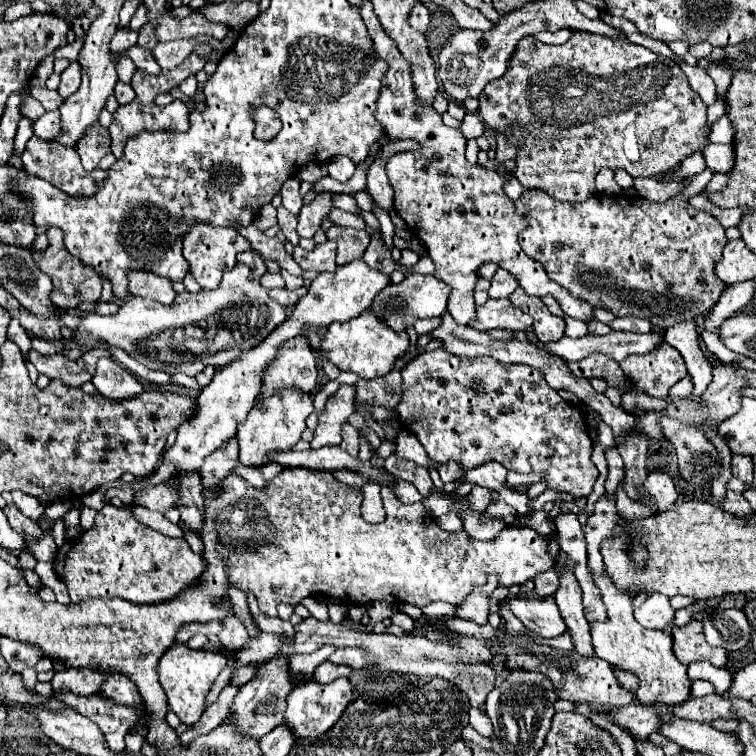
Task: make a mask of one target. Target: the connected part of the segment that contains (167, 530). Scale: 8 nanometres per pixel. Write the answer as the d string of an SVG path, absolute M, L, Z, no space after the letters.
M134 508L132 510L134 516L138 516L136 520L144 520L146 526L166 534L166 536L172 536L172 538L185 539L184 532L180 530L178 524L172 524L164 514L158 514L158 512L152 512L152 510L144 510L144 508Z

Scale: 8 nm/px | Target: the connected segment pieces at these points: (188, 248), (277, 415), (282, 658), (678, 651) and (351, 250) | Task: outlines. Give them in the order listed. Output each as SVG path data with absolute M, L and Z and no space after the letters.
M198 222L190 228L190 232L184 236L184 258L190 262L190 272L194 274L196 282L201 288L218 288L222 274L234 268L236 254L246 252L250 248L248 240L240 236L234 228L214 228L210 224Z
M286 388L276 396L256 402L248 418L238 426L236 438L240 442L240 462L246 468L262 468L270 464L268 454L280 450L292 450L300 440L300 434L306 430L306 418L314 410L312 398L296 388Z
M280 654L268 660L262 668L260 674L250 680L246 686L240 688L240 692L234 698L234 704L230 706L230 714L236 714L236 724L238 732L242 738L262 738L266 732L276 728L282 718L284 718L284 708L286 708L286 696L292 692L292 684L288 680L288 656Z
M692 620L682 628L674 628L672 640L674 640L674 644L672 644L674 656L682 664L692 664L692 662L704 660L704 662L710 662L712 666L724 668L728 662L728 654L724 648L714 648L704 640L702 624L698 620Z
M330 226L326 232L328 240L334 240L338 244L338 266L344 266L352 260L362 258L370 236L364 230L356 230L356 228L348 228L348 226Z

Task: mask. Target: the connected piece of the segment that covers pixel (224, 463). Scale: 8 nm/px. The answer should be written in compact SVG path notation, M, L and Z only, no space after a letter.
M232 438L204 460L200 468L202 492L218 492L222 486L222 480L236 466L238 466L238 444L236 444L236 438Z

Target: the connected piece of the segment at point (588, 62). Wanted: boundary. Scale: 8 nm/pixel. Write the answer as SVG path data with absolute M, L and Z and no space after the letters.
M576 30L572 32L570 40L562 46L548 46L538 42L534 36L528 36L524 40L520 40L508 70L504 76L500 76L500 80L492 80L492 84L486 84L484 92L478 96L478 116L480 120L492 128L494 132L502 132L506 136L512 134L512 126L514 124L522 124L528 130L528 138L524 138L520 142L520 150L516 154L516 170L514 176L516 180L526 186L526 188L542 188L546 190L550 196L564 200L564 202L584 202L590 196L597 194L595 185L596 174L600 172L600 168L626 168L630 176L642 176L642 178L658 178L668 174L670 170L674 170L684 158L688 158L690 154L694 154L696 150L702 150L708 144L706 138L706 106L702 102L702 98L690 88L686 74L680 70L680 66L670 60L664 58L660 54L654 54L652 50L638 46L634 42L628 42L626 38L608 38L608 36L600 36L600 34L592 34L592 32L584 32L584 30Z

